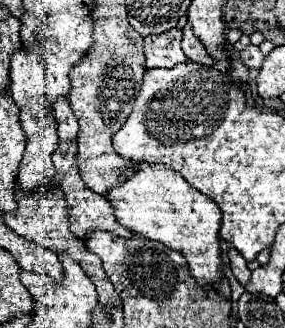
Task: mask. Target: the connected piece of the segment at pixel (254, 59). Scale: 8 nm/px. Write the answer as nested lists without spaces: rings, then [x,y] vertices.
[[[247,45],[247,47],[239,53],[239,57],[241,57],[241,63],[243,63],[245,67],[255,67],[255,69],[259,69],[261,63],[263,63],[263,53],[259,51],[257,45]]]

